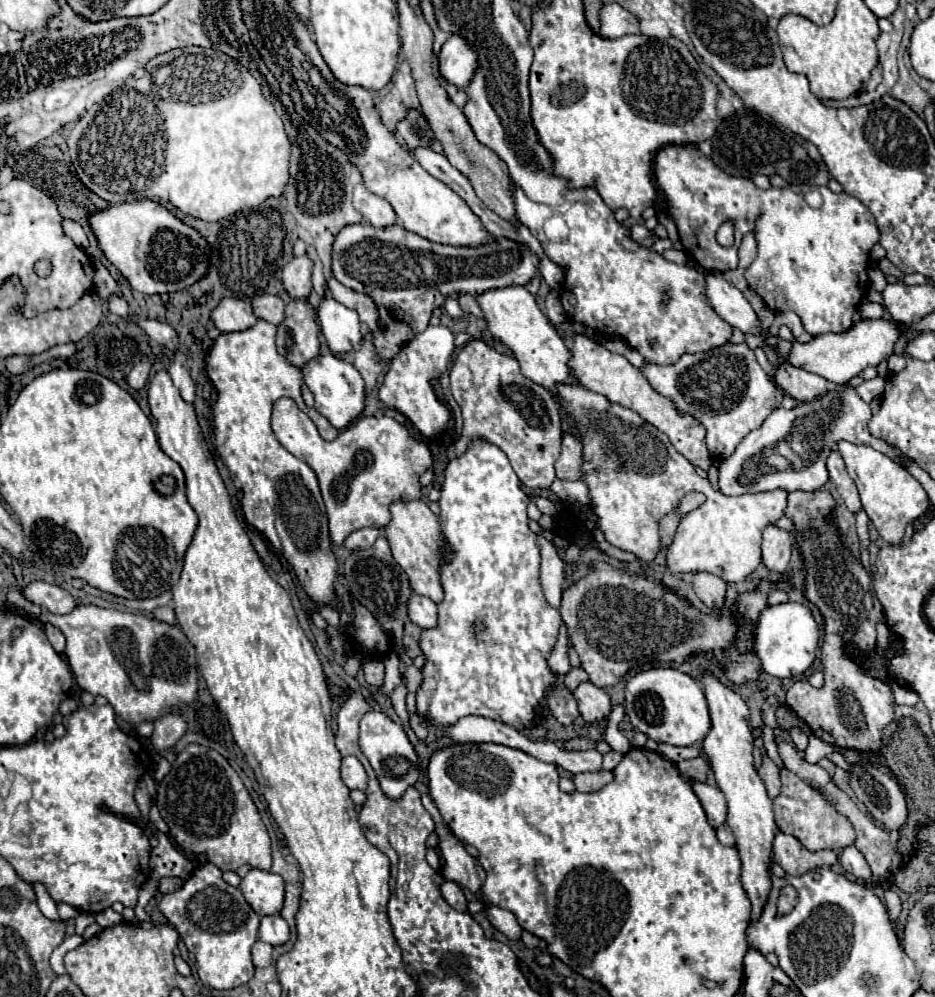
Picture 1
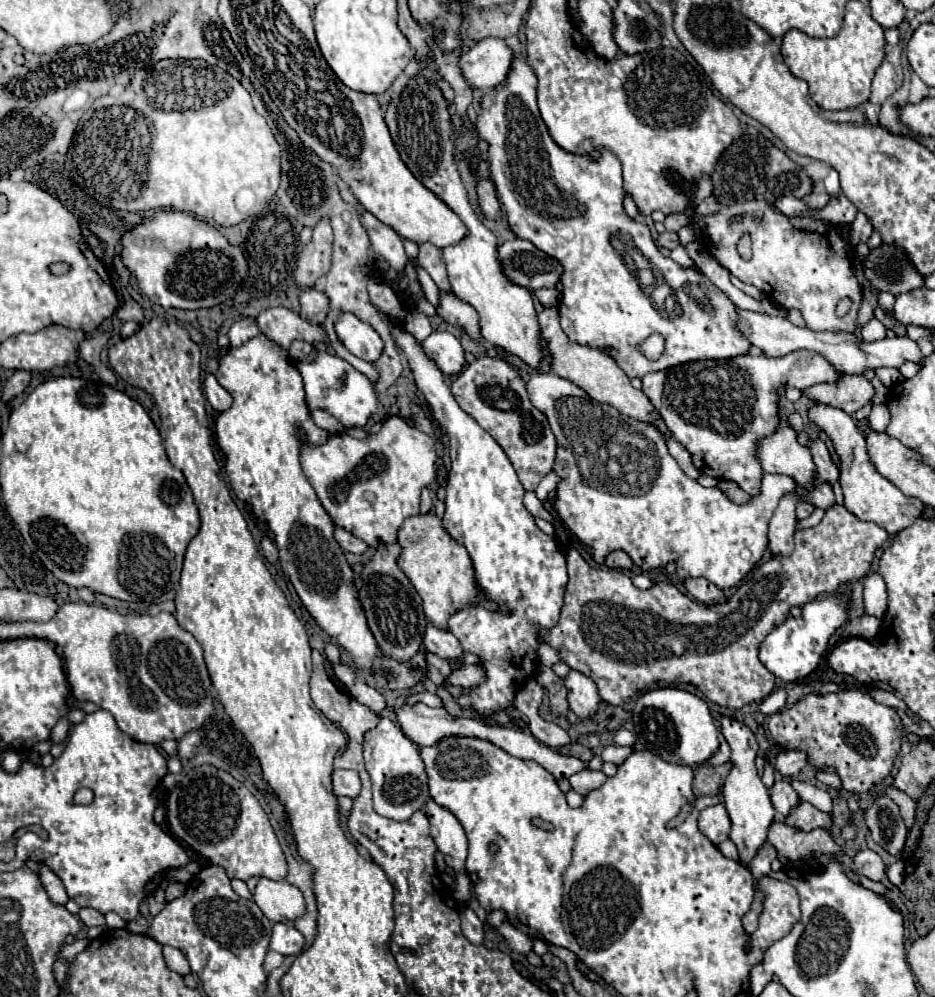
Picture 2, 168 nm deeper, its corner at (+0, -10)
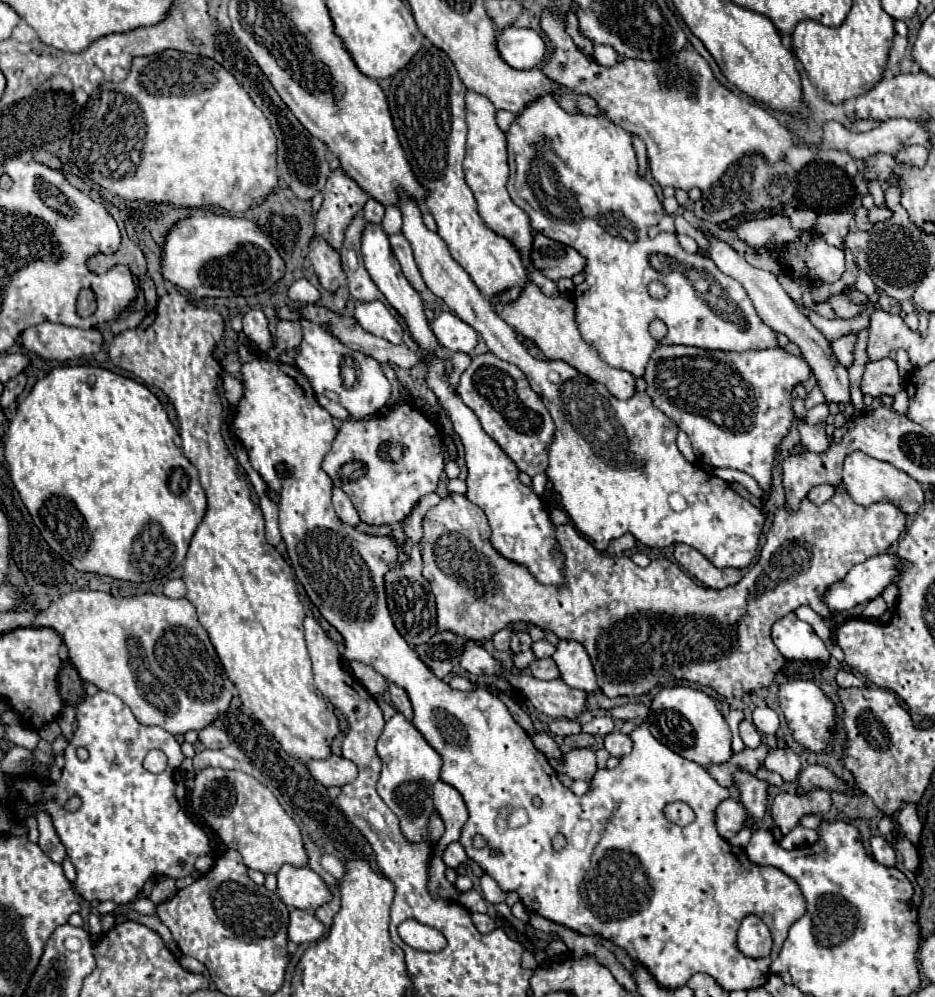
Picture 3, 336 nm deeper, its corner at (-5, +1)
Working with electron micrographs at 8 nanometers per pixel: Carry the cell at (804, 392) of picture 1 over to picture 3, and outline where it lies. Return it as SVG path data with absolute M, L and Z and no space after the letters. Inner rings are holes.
M886 357L878 359L874 363L866 363L862 381L860 381L860 391L872 397L878 395L896 395L902 391L902 377L898 375L896 361Z

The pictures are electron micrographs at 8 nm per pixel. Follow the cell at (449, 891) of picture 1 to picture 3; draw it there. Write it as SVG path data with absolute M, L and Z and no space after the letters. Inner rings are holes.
M472 913L472 921L474 921L474 925L476 925L476 929L478 929L480 933L490 933L490 931L494 931L494 929L496 929L496 925L494 925L492 917L488 917L488 915Z

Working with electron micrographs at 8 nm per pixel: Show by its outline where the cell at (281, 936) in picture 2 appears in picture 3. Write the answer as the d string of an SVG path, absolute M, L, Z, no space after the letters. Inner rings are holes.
M292 909L288 923L288 941L292 943L314 943L324 933L324 925L308 911Z

